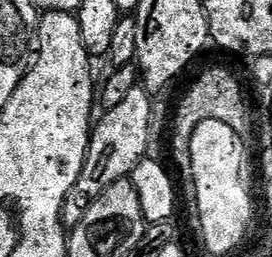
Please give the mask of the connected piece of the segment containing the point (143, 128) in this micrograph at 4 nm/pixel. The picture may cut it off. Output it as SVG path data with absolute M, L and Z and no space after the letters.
M135 85L116 108L106 110L103 118L97 119L90 135L90 147L84 160L84 168L72 184L72 192L64 200L62 209L62 224L67 228L73 228L80 224L80 220L86 215L86 210L100 200L100 196L116 180L121 178L130 178L134 173L136 164L140 164L143 158L147 157L150 146L150 117L154 110L150 107L151 91L143 88L141 85Z

